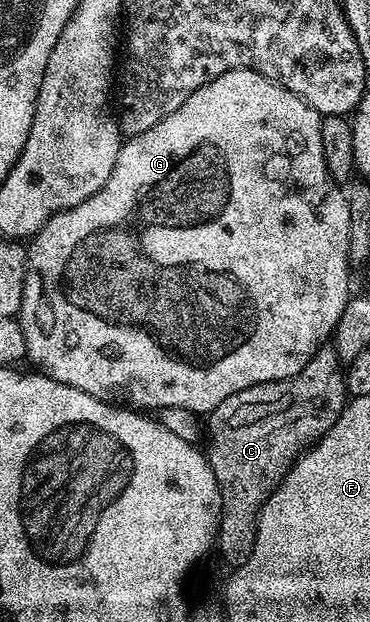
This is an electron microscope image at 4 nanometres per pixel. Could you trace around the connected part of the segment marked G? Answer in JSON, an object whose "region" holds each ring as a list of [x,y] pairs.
{"region":[[[231,69],[227,73],[223,73],[223,77],[215,77],[215,81],[195,89],[195,93],[191,93],[191,97],[187,97],[187,101],[183,101],[183,105],[179,105],[179,109],[175,109],[175,113],[167,113],[167,117],[163,117],[163,121],[151,125],[151,129],[138,135],[128,136],[121,144],[119,157],[115,161],[115,169],[111,169],[111,177],[107,177],[103,189],[99,189],[79,205],[51,215],[48,221],[38,229],[37,234],[32,236],[30,243],[33,244],[28,244],[25,252],[25,284],[23,285],[23,297],[19,312],[19,322],[23,329],[25,354],[28,362],[33,362],[37,366],[34,368],[40,374],[48,375],[50,379],[59,381],[63,385],[71,385],[105,403],[124,405],[126,408],[140,409],[145,413],[158,413],[169,406],[179,406],[180,409],[189,409],[196,413],[212,413],[220,403],[227,401],[227,397],[231,397],[243,389],[254,387],[260,383],[295,377],[295,373],[299,373],[308,365],[315,352],[330,342],[333,330],[337,328],[339,317],[343,317],[343,309],[351,298],[351,292],[349,292],[351,268],[347,257],[351,217],[347,213],[344,190],[331,177],[331,173],[327,169],[327,161],[323,161],[323,141],[319,137],[321,116],[310,103],[288,91],[282,83],[276,83],[263,77],[263,73],[251,69]]]}

